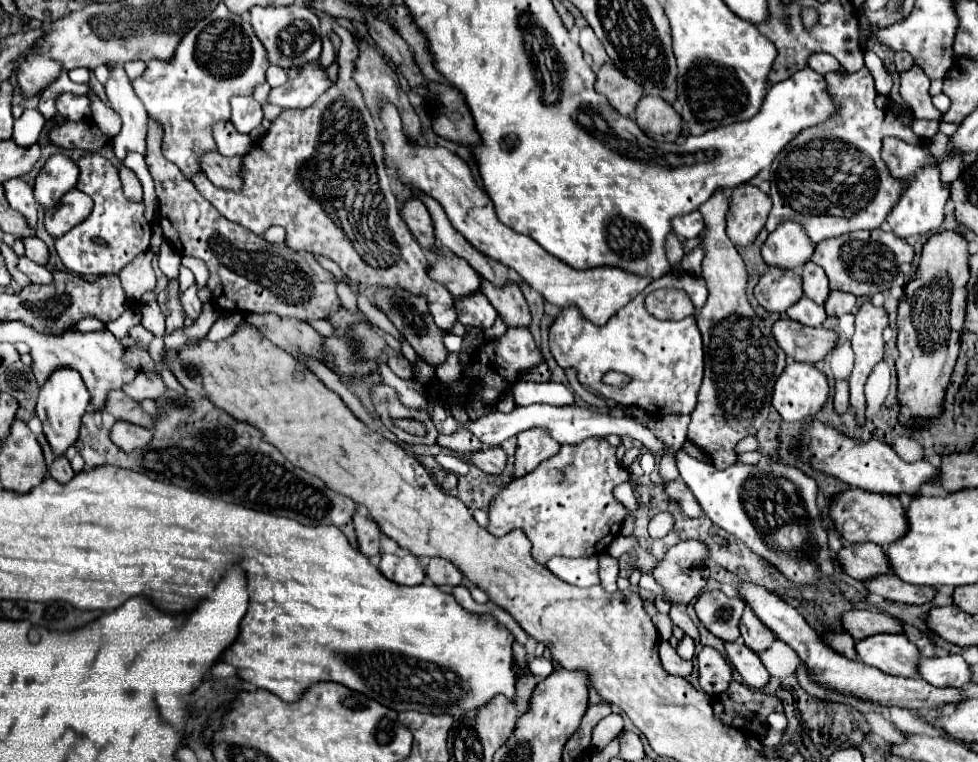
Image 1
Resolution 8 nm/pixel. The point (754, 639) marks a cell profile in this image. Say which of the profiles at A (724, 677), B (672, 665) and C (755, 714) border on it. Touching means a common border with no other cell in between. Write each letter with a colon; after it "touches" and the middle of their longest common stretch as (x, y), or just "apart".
A: apart
B: apart
C: apart

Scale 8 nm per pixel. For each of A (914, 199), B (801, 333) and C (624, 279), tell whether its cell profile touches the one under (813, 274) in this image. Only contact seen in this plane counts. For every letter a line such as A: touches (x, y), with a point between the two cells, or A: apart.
A: apart
B: apart
C: apart

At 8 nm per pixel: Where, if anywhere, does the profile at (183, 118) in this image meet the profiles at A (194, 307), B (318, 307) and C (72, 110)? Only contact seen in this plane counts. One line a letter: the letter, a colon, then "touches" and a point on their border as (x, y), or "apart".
A: apart
B: touches (164, 154)
C: apart

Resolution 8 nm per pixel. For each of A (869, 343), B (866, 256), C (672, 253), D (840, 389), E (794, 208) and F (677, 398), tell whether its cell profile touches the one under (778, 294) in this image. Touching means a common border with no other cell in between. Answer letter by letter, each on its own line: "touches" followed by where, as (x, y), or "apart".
A: apart
B: apart
C: apart
D: apart
E: apart
F: apart

